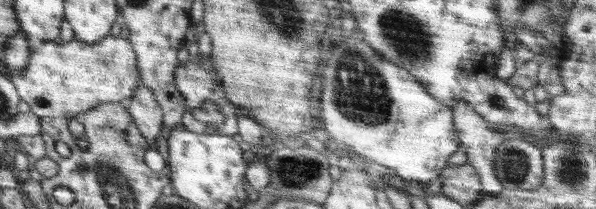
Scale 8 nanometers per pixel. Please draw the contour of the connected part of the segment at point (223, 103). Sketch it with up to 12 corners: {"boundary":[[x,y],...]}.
{"boundary":[[211,58],[177,66],[175,85],[188,110],[210,100],[224,125],[208,128],[184,113],[184,128],[230,136],[238,109],[227,98]]}

